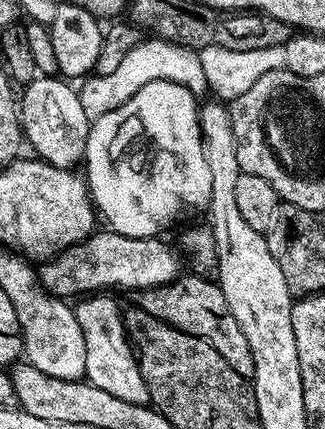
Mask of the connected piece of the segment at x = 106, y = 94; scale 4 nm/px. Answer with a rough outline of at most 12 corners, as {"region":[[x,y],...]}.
{"region":[[150,37],[77,88],[88,120],[150,81],[205,84],[199,54]]}

